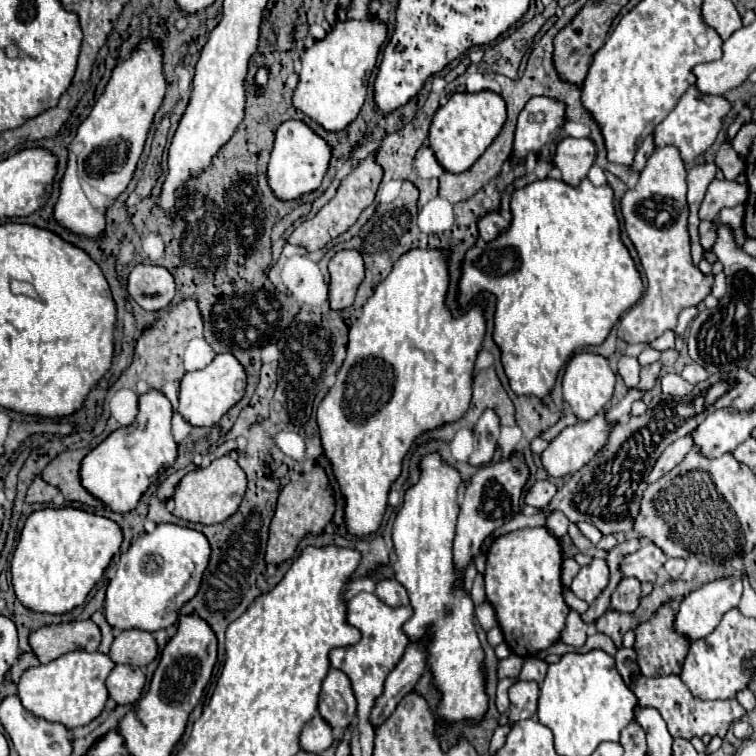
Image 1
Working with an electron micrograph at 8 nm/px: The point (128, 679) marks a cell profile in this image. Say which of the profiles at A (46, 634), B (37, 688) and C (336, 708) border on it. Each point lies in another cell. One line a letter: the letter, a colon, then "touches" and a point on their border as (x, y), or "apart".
A: apart
B: touches (105, 681)
C: apart

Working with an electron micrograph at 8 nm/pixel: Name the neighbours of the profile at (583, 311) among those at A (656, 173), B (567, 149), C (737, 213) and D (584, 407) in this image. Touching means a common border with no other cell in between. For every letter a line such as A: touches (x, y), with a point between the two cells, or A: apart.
A: touches (631, 306)
B: touches (572, 186)
C: apart
D: touches (571, 357)

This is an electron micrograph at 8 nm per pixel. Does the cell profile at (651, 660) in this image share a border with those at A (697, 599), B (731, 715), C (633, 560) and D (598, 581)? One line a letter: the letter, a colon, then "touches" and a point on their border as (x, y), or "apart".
A: touches (677, 632)
B: touches (656, 676)
C: apart
D: apart

